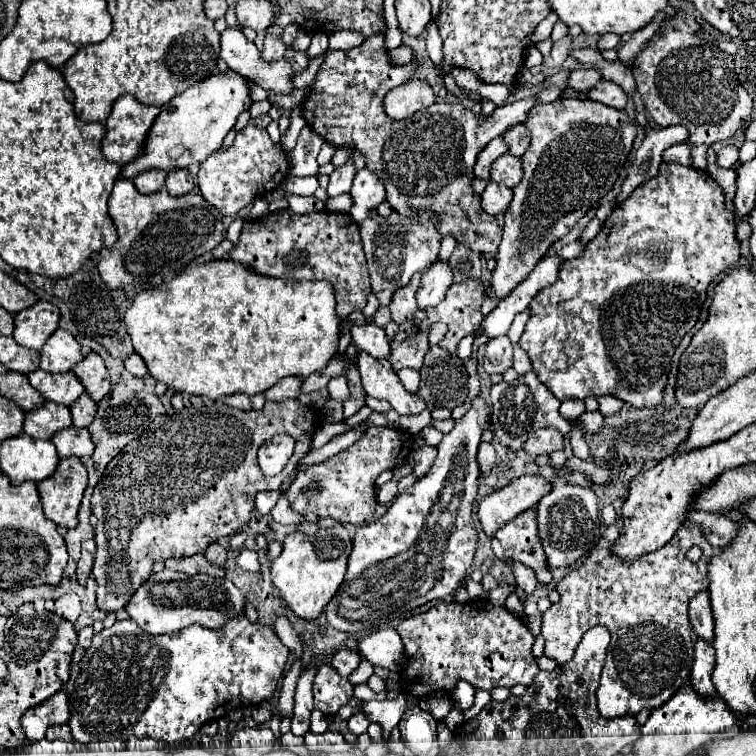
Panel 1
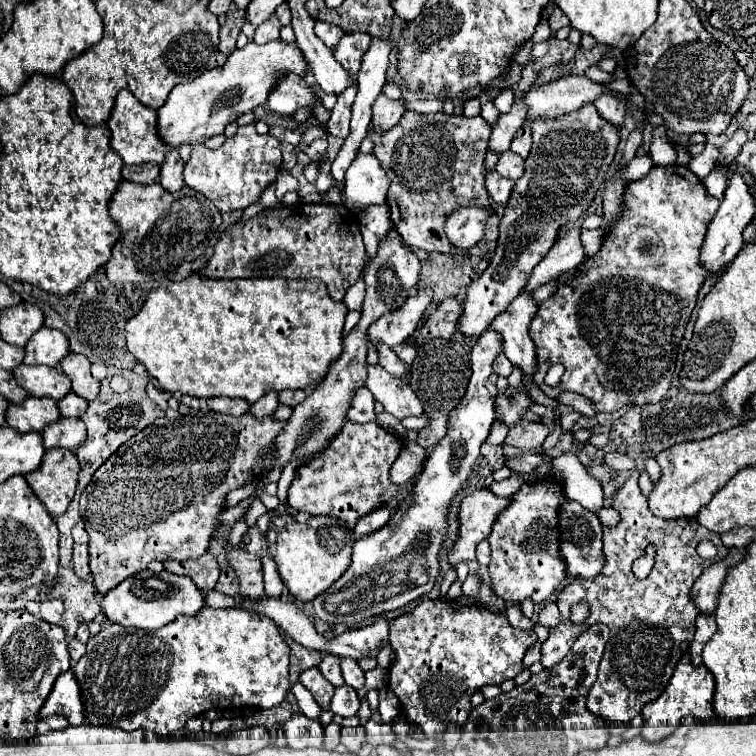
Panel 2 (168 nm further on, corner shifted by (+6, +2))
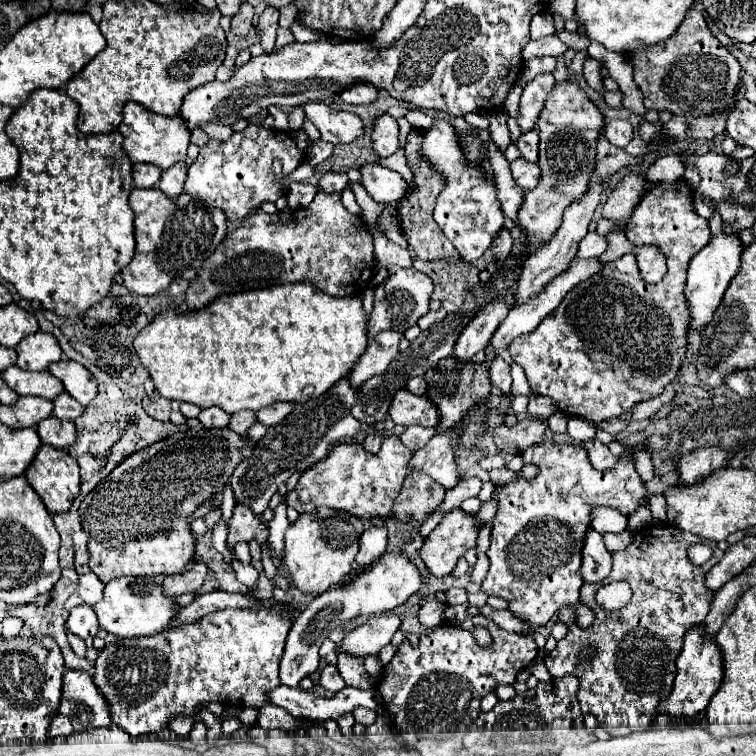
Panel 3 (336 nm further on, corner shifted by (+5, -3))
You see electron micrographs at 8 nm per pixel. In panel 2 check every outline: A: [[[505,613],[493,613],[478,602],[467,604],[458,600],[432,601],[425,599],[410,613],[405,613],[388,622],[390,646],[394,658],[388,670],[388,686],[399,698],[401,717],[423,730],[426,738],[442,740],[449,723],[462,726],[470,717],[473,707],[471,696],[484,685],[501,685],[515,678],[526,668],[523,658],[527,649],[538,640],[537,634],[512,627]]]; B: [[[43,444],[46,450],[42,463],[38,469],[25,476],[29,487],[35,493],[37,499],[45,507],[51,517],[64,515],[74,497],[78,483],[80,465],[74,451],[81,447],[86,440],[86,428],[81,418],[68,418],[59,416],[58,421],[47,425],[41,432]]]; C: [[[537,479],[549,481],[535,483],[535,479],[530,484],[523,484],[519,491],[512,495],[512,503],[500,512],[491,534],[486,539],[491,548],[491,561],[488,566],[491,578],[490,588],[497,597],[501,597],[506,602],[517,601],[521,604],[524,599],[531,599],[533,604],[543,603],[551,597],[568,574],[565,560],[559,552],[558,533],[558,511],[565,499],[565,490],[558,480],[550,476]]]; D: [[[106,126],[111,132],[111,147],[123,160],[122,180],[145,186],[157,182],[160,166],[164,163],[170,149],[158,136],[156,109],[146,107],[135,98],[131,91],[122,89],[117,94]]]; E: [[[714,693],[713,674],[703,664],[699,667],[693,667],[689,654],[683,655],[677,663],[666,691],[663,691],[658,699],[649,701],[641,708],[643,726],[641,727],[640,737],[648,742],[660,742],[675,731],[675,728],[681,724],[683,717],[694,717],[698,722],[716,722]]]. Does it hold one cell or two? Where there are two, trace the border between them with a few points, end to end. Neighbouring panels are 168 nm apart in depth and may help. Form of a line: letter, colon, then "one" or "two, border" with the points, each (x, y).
A: one
B: two, border (46, 450), (59, 447), (67, 448), (73, 452)
C: one
D: two, border (124, 166), (126, 164), (140, 164), (150, 161), (155, 161), (159, 166)
E: one

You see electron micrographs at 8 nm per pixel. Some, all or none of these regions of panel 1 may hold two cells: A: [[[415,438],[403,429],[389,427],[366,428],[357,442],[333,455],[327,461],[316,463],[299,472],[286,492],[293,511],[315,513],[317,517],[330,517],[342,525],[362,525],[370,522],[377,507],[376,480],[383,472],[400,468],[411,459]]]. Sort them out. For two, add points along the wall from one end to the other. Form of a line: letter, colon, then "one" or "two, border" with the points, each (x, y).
A: one

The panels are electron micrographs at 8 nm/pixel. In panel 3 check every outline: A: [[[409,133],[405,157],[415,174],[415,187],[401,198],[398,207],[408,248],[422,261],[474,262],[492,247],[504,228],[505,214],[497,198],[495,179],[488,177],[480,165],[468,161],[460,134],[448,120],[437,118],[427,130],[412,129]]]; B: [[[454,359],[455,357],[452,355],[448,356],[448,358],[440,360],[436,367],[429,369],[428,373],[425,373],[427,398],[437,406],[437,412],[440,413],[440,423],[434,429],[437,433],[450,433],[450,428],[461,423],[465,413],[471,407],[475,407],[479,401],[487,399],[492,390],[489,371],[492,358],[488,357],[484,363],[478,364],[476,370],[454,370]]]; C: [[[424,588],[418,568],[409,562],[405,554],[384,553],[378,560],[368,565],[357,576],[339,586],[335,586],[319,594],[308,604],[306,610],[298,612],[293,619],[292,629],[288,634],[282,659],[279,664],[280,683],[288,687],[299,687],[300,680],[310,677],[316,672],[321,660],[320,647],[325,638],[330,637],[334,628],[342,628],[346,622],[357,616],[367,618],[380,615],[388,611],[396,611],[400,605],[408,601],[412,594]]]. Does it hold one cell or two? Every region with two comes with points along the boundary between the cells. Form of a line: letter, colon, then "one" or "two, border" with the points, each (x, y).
A: two, border (421, 131), (419, 157), (442, 182), (432, 209), (432, 217), (456, 250), (459, 260)
B: one
C: one

